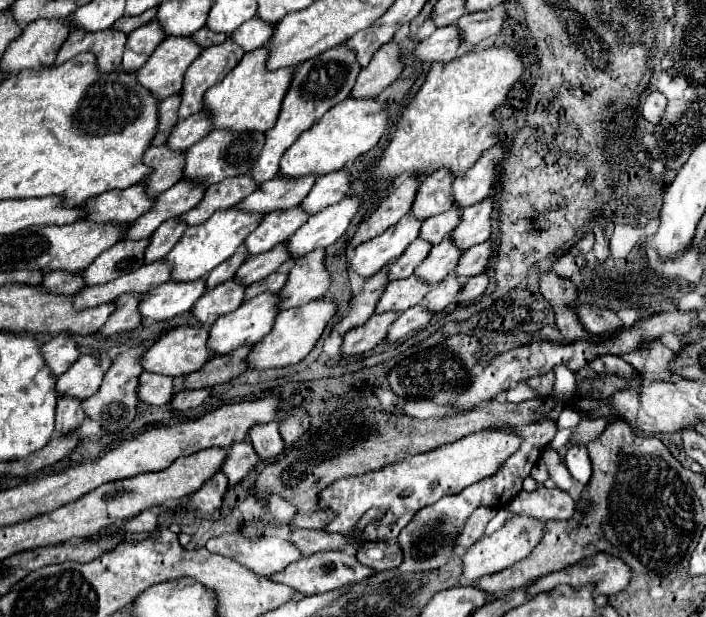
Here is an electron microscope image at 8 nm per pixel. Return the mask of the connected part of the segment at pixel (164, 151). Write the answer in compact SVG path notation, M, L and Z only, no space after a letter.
M149 147L145 151L143 163L153 167L153 173L145 179L149 195L161 195L169 187L173 187L183 177L183 165L185 165L185 153L181 151L169 151L169 147Z

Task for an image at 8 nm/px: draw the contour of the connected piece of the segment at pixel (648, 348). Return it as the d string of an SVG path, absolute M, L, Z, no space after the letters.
M645 341L635 349L633 353L621 355L629 365L633 365L637 371L641 371L645 381L659 381L659 379L671 379L669 371L665 371L665 363L673 359L673 351L661 345L659 341Z

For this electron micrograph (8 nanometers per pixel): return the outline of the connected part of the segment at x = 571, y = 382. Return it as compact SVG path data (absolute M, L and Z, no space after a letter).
M557 365L553 371L555 371L555 377L557 377L553 397L569 401L573 397L573 393L575 393L575 385L577 385L575 375L565 365Z

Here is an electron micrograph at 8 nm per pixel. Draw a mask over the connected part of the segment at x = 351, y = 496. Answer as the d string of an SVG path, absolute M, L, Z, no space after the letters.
M509 429L503 431L481 431L481 433L471 433L465 435L463 439L441 445L433 451L419 453L405 457L393 465L385 465L383 469L377 471L367 471L357 477L345 477L337 479L331 487L321 491L319 495L319 507L329 507L337 511L337 519L327 525L327 531L331 533L351 533L357 521L373 507L383 509L381 519L371 521L363 535L359 539L363 541L391 541L395 539L401 529L413 519L413 515L441 499L443 495L455 495L461 493L465 487L495 475L501 465L517 453L521 445L521 437Z

